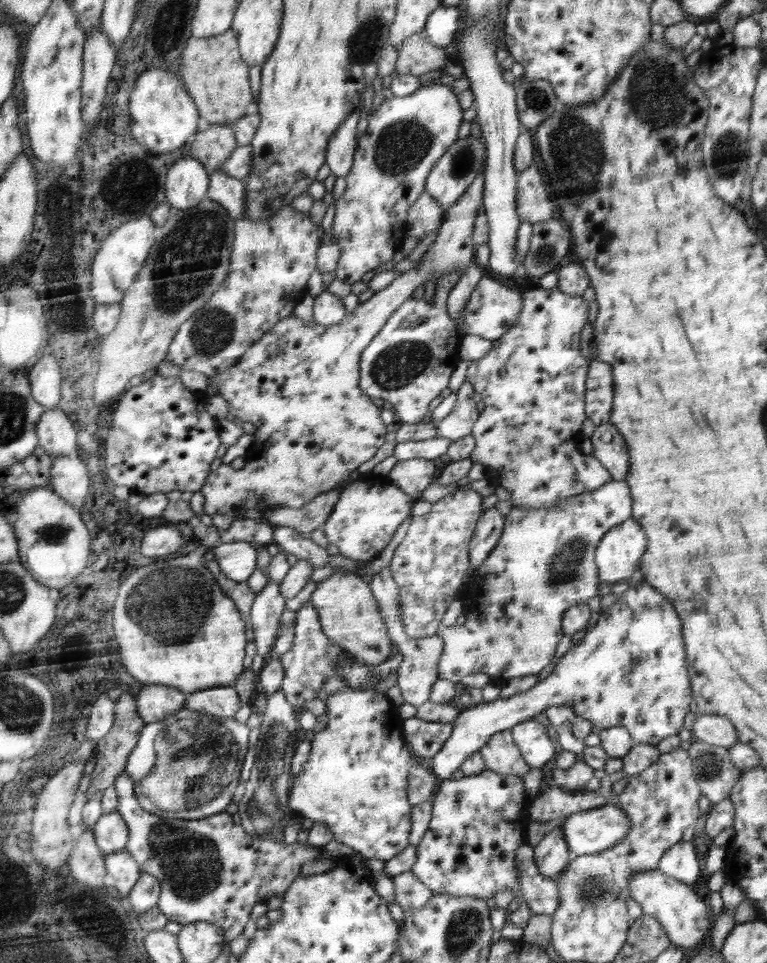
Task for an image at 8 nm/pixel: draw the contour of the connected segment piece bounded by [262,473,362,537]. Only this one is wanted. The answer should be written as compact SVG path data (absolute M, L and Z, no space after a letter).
M354 473L352 476L350 476L349 482L346 481L344 482L344 484L340 484L336 488L329 490L328 492L319 493L319 495L316 498L313 498L312 501L302 506L302 508L291 509L288 506L284 506L280 509L266 511L263 513L262 520L267 520L269 524L276 524L280 526L287 526L293 528L304 537L309 536L314 529L322 528L324 522L326 522L326 519L328 518L328 516L330 516L334 505L337 503L340 493L343 491L345 485L348 485L354 479L357 479L359 477L362 477L362 475Z

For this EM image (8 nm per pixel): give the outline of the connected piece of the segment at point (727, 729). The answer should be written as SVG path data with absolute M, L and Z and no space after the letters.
M697 715L691 736L714 746L731 747L739 740L736 728L728 718L719 715Z

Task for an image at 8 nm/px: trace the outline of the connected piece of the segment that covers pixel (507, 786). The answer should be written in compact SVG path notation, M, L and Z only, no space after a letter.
M485 769L475 776L446 780L433 799L433 817L429 830L417 845L417 859L410 872L431 888L434 895L473 896L487 901L504 888L511 888L520 907L511 913L512 924L524 929L534 915L520 894L515 852L525 842L526 826L530 824L530 800L524 794L524 778L508 776Z

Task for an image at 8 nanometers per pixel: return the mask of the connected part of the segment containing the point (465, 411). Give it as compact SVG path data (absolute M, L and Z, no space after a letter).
M465 379L458 390L456 405L435 425L438 436L455 441L471 434L480 414L472 399L474 393L474 387Z

